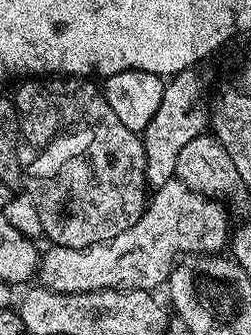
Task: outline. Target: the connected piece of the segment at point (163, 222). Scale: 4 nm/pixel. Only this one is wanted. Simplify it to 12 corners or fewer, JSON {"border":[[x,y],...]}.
{"border":[[170,179],[108,243],[48,246],[38,286],[154,292],[228,246],[228,208]]}

